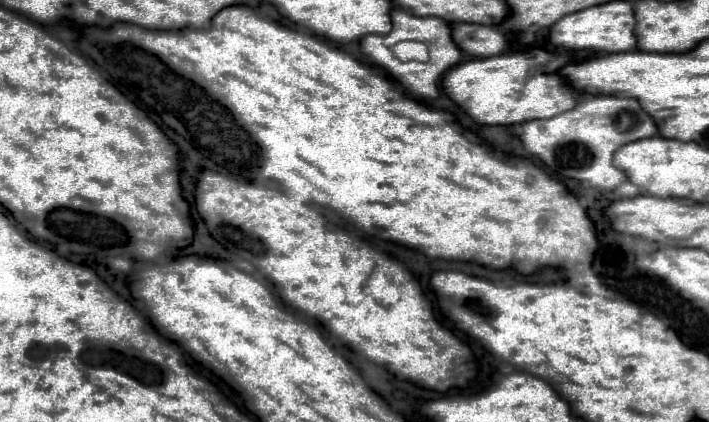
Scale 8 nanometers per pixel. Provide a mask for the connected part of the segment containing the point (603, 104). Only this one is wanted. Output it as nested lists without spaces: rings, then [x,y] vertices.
[[[582,97],[578,105],[570,111],[564,111],[552,119],[534,119],[522,123],[520,141],[530,155],[536,155],[552,173],[586,181],[596,189],[616,189],[626,181],[614,165],[610,165],[610,157],[618,145],[626,145],[626,141],[638,141],[638,137],[654,137],[658,129],[654,129],[654,121],[650,115],[638,105],[638,101],[628,97]]]

